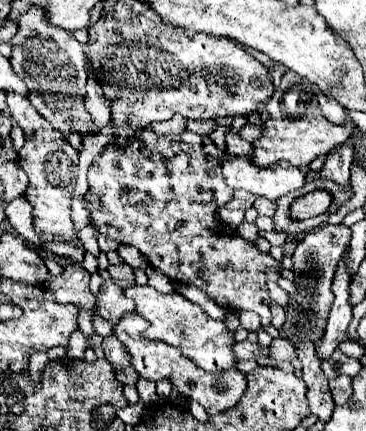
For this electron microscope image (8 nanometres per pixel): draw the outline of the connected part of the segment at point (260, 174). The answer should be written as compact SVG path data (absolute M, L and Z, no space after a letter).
M228 156L228 160L222 162L222 172L230 188L242 188L268 200L300 192L306 182L306 172L288 162L276 162L270 168L254 168L248 156Z

